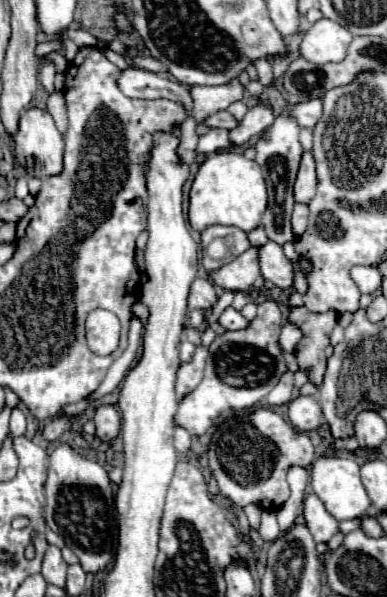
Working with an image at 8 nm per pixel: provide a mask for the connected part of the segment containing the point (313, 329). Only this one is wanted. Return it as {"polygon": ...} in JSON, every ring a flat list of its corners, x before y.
{"polygon":[[301,306,289,312,289,320,303,330,303,338,297,344,297,362,301,370,309,372,313,384,321,384,325,374,325,348,329,346,329,334,337,324,337,312,313,314]]}

